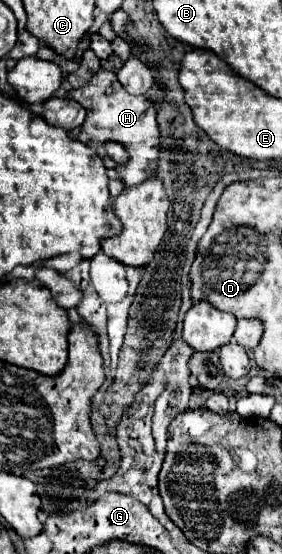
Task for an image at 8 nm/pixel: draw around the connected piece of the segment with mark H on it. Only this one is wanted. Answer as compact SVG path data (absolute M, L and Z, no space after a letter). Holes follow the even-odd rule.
M100 68L94 72L92 80L78 88L72 90L70 100L80 102L86 108L86 120L82 124L82 132L78 134L78 140L90 146L108 168L118 168L118 176L126 186L134 186L150 178L158 166L158 154L160 154L160 130L156 122L156 106L146 98L146 96L134 96L124 90L124 86L118 82L116 72ZM110 88L114 88L114 94L106 94ZM116 140L124 144L130 152L130 162L128 164L114 164L106 152L104 152L104 142Z

